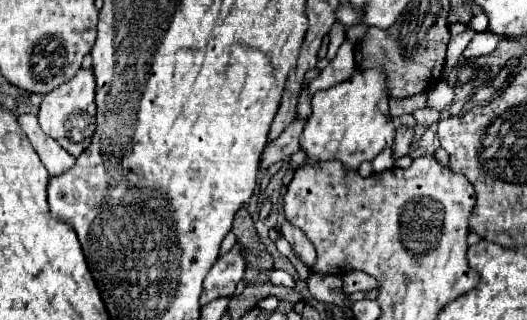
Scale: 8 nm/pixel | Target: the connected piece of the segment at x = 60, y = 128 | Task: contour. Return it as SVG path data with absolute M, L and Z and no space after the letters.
M79 70L71 82L43 96L39 108L39 126L47 136L57 140L61 148L77 158L91 144L95 132L95 114L95 74L93 70Z

